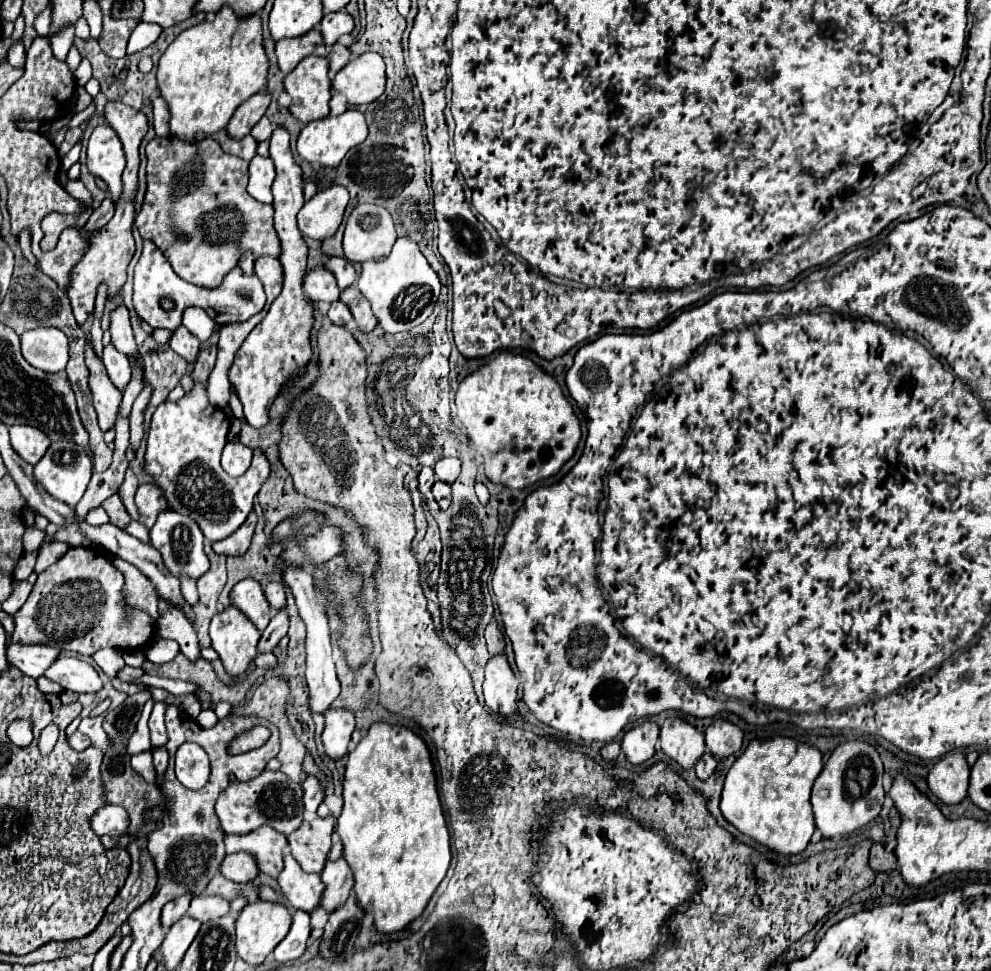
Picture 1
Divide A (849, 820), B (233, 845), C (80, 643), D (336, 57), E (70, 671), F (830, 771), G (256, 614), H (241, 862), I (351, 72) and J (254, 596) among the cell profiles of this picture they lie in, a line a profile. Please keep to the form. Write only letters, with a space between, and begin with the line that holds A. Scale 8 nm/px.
A F
B
C
D
E
G J
H
I

